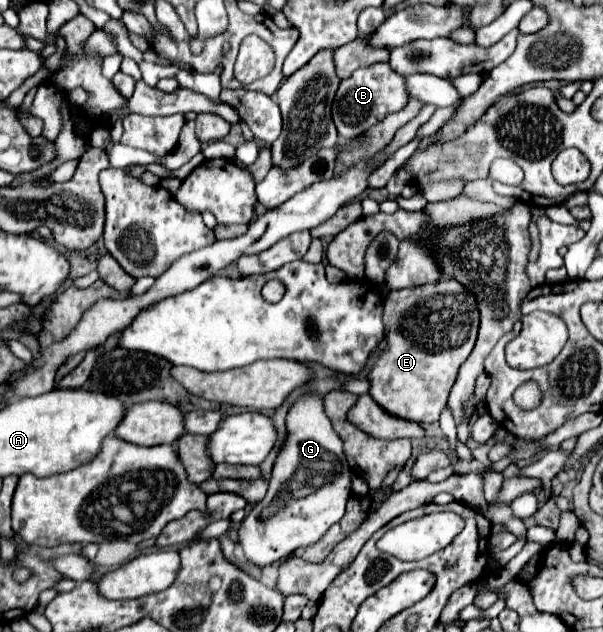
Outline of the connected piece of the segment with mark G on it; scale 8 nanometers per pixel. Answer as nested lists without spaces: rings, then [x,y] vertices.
[[[308,394],[298,398],[286,420],[288,438],[276,458],[268,494],[250,510],[238,532],[246,558],[256,566],[274,564],[296,548],[316,544],[342,520],[352,494],[352,470],[344,458],[342,442],[334,436],[332,424],[324,414],[322,396]]]

